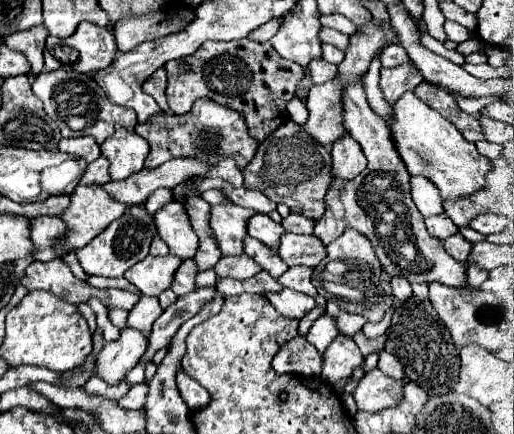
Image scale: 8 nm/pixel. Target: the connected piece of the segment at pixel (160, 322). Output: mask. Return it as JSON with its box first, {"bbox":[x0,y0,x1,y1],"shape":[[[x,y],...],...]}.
{"bbox":[125,288,215,384],"shape":[[[201,288],[201,290],[193,290],[191,294],[179,296],[171,306],[167,306],[163,310],[163,314],[157,318],[157,324],[153,324],[153,332],[149,336],[149,344],[147,344],[147,352],[143,354],[143,358],[137,362],[137,368],[129,370],[129,376],[125,376],[125,382],[135,384],[135,382],[143,382],[145,380],[145,366],[147,362],[153,358],[153,354],[161,348],[169,348],[169,342],[173,338],[173,334],[177,332],[177,328],[189,320],[191,316],[197,314],[197,310],[215,294],[215,288]]]}

